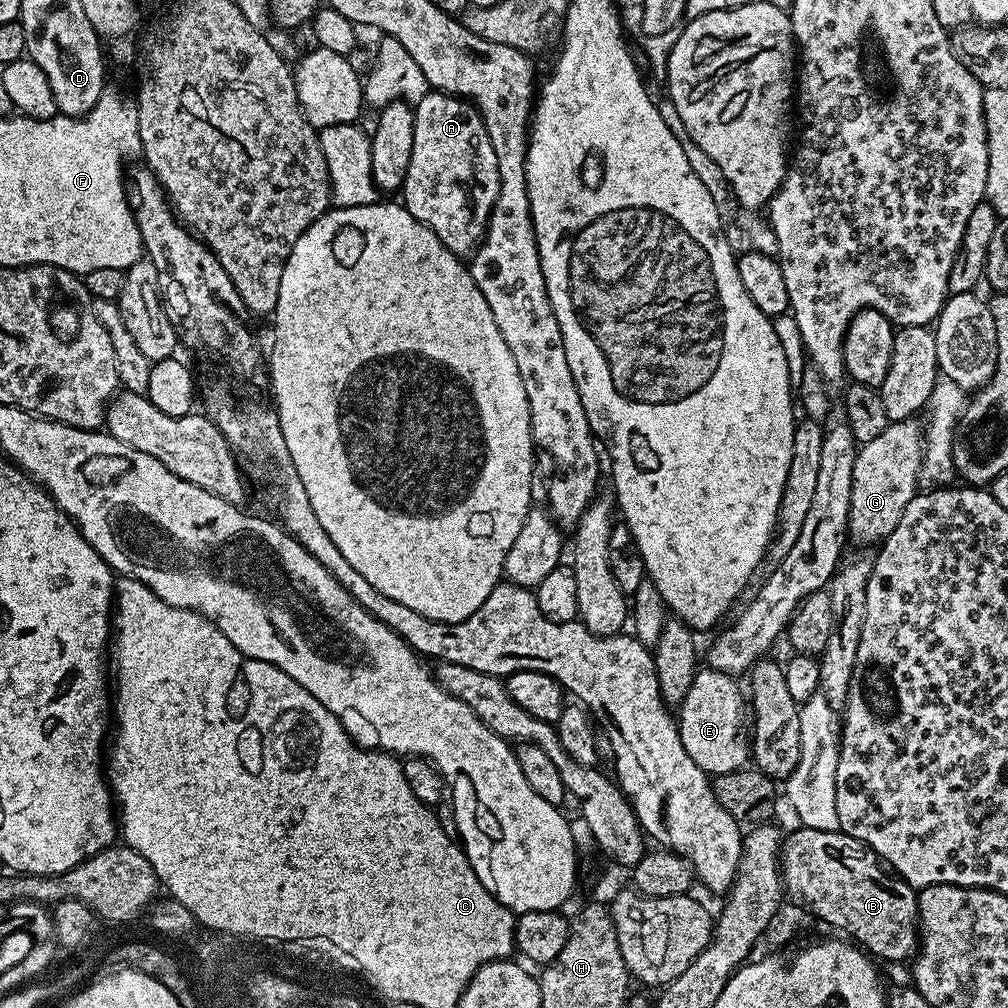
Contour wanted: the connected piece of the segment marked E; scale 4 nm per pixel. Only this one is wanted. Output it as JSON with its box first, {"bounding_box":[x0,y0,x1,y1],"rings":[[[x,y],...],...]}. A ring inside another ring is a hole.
{"bounding_box":[678,670,750,777],"rings":[[[711,670],[697,671],[694,682],[690,686],[690,690],[686,690],[686,698],[678,706],[678,727],[680,729],[680,741],[682,742],[682,746],[686,746],[686,754],[690,754],[690,758],[694,758],[696,765],[700,767],[700,769],[702,769],[704,772],[711,774],[713,777],[724,775],[727,772],[743,769],[750,760],[750,740],[747,735],[744,737],[744,704],[746,708],[746,700],[745,697],[744,700],[742,697],[740,697],[740,688],[736,684],[739,683],[737,683],[733,677],[722,674],[721,672],[714,672]]]}

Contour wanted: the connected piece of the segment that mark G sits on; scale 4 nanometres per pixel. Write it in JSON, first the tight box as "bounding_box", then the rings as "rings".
{"bounding_box":[848,419,924,546],"rings":[[[919,419],[898,420],[889,423],[878,438],[859,445],[854,458],[854,486],[850,490],[850,514],[848,515],[848,536],[856,546],[879,545],[898,526],[906,506],[918,495],[916,483],[921,483],[920,463],[924,461],[924,434]]]}

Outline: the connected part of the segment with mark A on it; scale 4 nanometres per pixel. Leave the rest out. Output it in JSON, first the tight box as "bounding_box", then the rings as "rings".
{"bounding_box":[402,90,500,258],"rings":[[[430,90],[414,105],[414,154],[406,170],[402,203],[418,222],[434,230],[442,246],[464,258],[475,253],[486,235],[500,175],[485,117],[475,103],[467,104],[456,96]]]}

